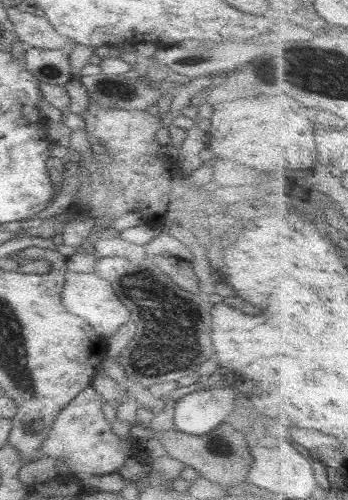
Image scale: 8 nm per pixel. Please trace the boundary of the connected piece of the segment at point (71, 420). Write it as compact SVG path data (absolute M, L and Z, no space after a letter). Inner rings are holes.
M92 386L84 387L56 414L48 434L42 439L39 454L51 458L57 457L66 465L64 478L59 478L60 482L74 483L70 477L78 473L112 474L118 472L129 458L138 457L140 460L138 456L140 442L130 441L129 437L123 441L112 432L112 424L104 418L102 410L104 401Z

